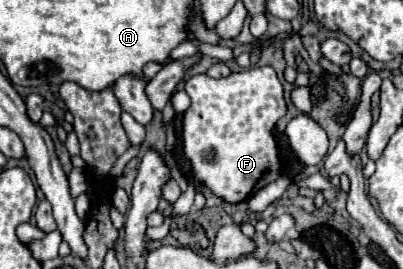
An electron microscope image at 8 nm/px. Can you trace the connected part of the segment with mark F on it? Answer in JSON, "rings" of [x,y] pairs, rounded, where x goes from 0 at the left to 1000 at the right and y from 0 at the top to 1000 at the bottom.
{"rings":[[[670,245],[576,268],[561,290],[521,290],[516,275],[486,275],[462,312],[476,387],[457,416],[452,446],[452,535],[457,580],[476,610],[476,662],[467,662],[462,714],[452,717],[424,796],[395,844],[367,844],[362,881],[400,892],[422,859],[427,803],[464,796],[484,732],[491,684],[521,699],[561,751],[615,751],[660,677],[680,677],[700,654],[695,558],[675,498],[685,454],[710,424],[705,327]]]}

